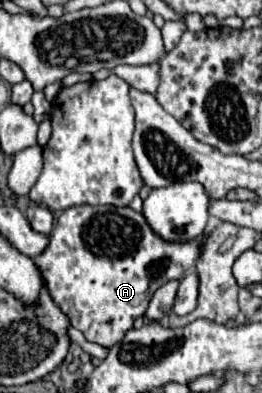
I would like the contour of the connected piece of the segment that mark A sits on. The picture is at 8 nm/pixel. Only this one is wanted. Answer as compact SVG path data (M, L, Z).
M83 204L63 210L55 230L49 234L47 248L35 258L35 264L39 266L47 282L51 300L61 308L69 322L79 328L89 342L97 342L105 348L111 348L127 334L127 330L133 328L133 320L145 314L153 290L157 290L163 282L169 280L167 270L177 270L177 280L181 280L183 274L195 266L201 254L201 246L203 244L197 240L189 240L187 244L171 244L169 240L155 236L145 216L141 212L131 210L129 206L117 208Z

